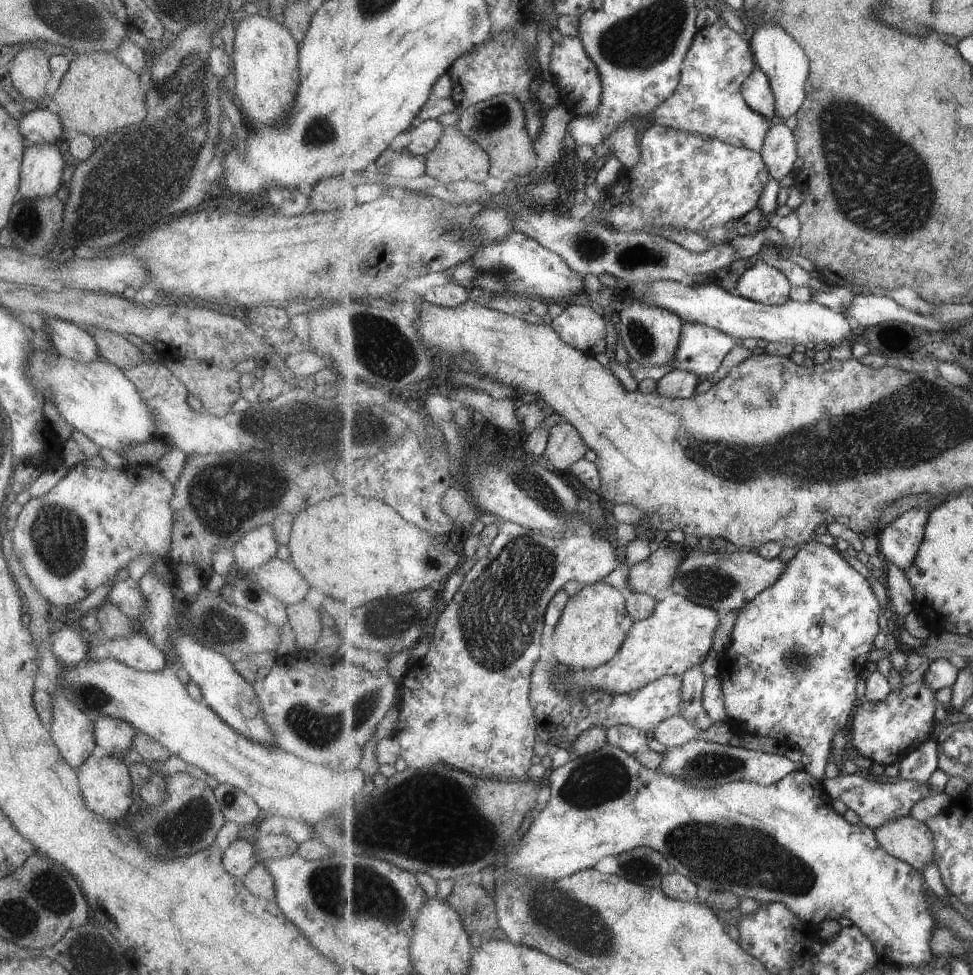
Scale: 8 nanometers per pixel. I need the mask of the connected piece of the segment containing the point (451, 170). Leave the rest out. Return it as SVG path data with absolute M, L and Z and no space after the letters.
M459 120L453 125L451 132L445 130L441 134L439 144L426 154L425 172L441 182L459 182L465 180L485 182L487 176L490 175L492 167L491 157L477 144L477 141L471 140L471 137L468 137L458 124Z

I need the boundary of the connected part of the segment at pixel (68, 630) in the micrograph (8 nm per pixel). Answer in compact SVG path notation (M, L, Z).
M63 623L63 628L51 633L50 640L53 656L62 667L87 660L87 638L81 630L77 630L77 627L74 628L70 623Z

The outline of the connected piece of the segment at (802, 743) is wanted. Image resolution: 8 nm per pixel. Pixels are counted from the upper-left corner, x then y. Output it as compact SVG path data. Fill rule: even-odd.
M811 541L798 550L796 555L789 560L786 571L773 586L766 588L753 600L750 600L745 607L738 610L736 623L734 624L730 642L722 652L719 662L718 675L722 682L722 689L725 693L727 714L731 721L731 731L735 734L753 734L763 738L778 740L781 744L787 744L789 748L800 749L804 754L809 755L811 763L805 767L813 776L824 780L826 778L826 768L831 758L832 748L834 747L835 735L847 730L851 725L855 709L859 704L857 698L857 677L865 668L865 663L870 660L871 652L875 648L873 640L881 633L879 628L879 614L882 614L881 604L863 574L859 574L845 558L845 553L839 552L836 547L823 545L822 543Z

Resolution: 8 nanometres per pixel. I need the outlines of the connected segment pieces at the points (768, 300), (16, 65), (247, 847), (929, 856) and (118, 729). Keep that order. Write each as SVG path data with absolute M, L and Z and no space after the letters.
M757 262L754 267L747 269L738 280L736 290L739 295L766 305L777 306L785 304L789 300L789 294L793 290L792 282L777 268L769 264Z
M27 44L19 49L9 69L12 85L27 100L37 102L44 98L45 82L51 78L48 56Z
M236 838L221 855L223 870L238 879L243 878L256 862L254 845L244 839Z
M911 816L889 820L874 830L883 848L895 858L908 862L921 872L935 858L935 834L924 822Z
M98 716L94 718L92 725L99 752L118 758L129 752L136 732L129 724L110 716Z

